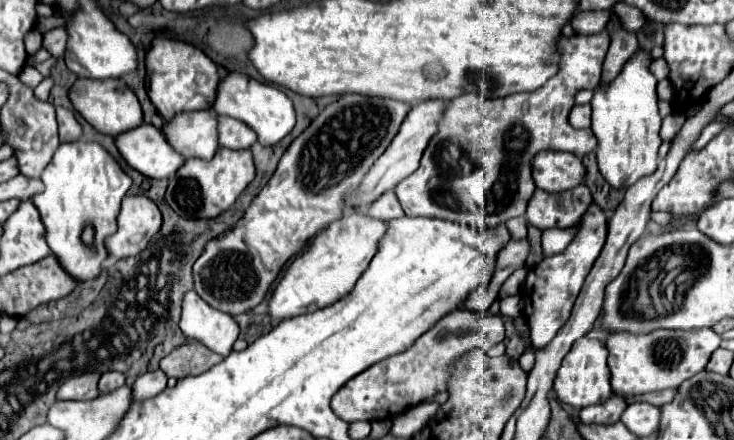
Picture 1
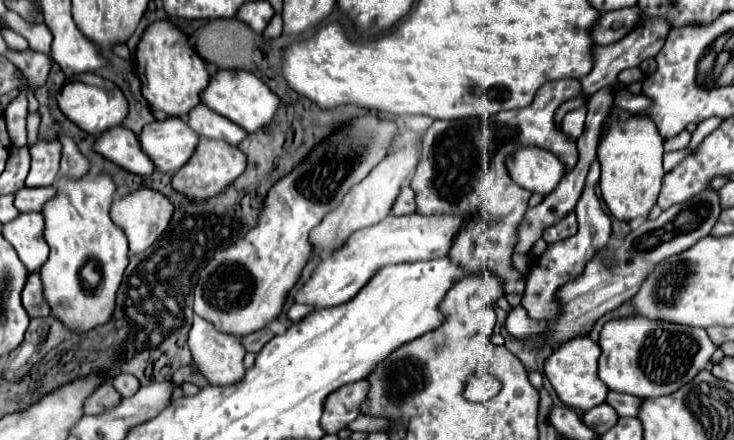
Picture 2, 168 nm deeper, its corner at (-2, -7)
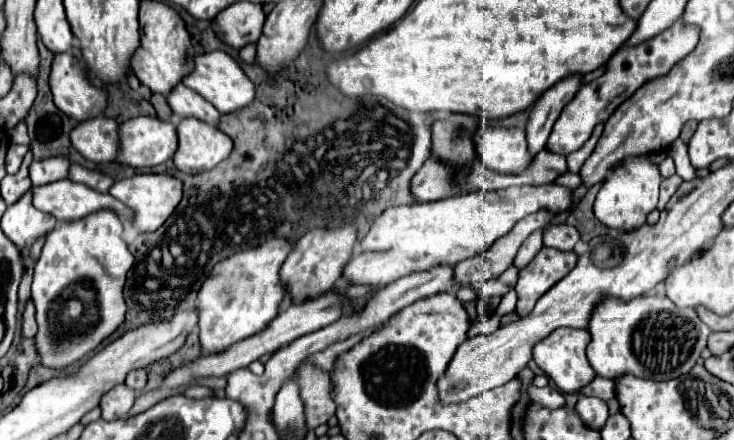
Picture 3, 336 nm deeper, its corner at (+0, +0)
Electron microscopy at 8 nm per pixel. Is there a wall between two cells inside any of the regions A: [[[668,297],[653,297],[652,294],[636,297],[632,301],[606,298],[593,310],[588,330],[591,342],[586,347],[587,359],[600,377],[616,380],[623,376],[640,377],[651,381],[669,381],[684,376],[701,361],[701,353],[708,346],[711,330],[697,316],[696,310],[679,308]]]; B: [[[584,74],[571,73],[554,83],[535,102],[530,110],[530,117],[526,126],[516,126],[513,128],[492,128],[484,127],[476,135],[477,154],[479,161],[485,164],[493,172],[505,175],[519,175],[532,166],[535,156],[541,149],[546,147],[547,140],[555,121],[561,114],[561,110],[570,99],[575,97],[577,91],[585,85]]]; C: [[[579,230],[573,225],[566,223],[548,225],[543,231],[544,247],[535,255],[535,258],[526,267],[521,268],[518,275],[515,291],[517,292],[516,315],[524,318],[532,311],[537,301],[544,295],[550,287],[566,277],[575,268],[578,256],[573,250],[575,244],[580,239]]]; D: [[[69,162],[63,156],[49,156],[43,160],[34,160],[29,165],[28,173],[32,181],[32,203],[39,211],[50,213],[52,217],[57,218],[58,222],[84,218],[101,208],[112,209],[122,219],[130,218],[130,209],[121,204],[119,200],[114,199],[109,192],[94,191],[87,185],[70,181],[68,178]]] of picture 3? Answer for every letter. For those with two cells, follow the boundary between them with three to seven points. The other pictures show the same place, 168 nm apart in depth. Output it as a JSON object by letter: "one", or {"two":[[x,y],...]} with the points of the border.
{"A":"one","B":{"two":[[524,126],[528,150],[534,156]]},"C":{"two":[[544,246],[552,246],[561,250],[572,250]]},"D":{"two":[[67,178],[60,178],[45,184],[32,186]]}}

